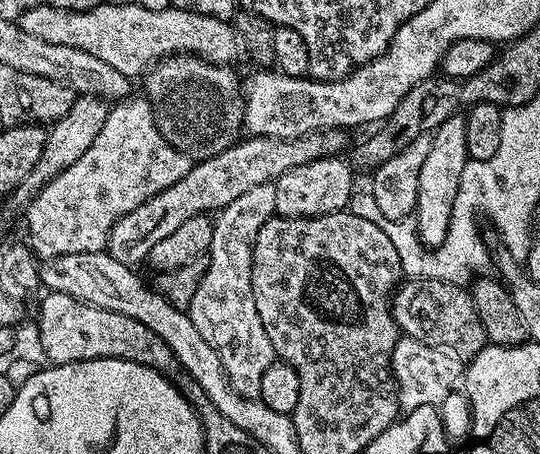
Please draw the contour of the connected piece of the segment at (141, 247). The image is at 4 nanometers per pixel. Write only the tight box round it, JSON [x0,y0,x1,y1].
[106,128,346,266]

